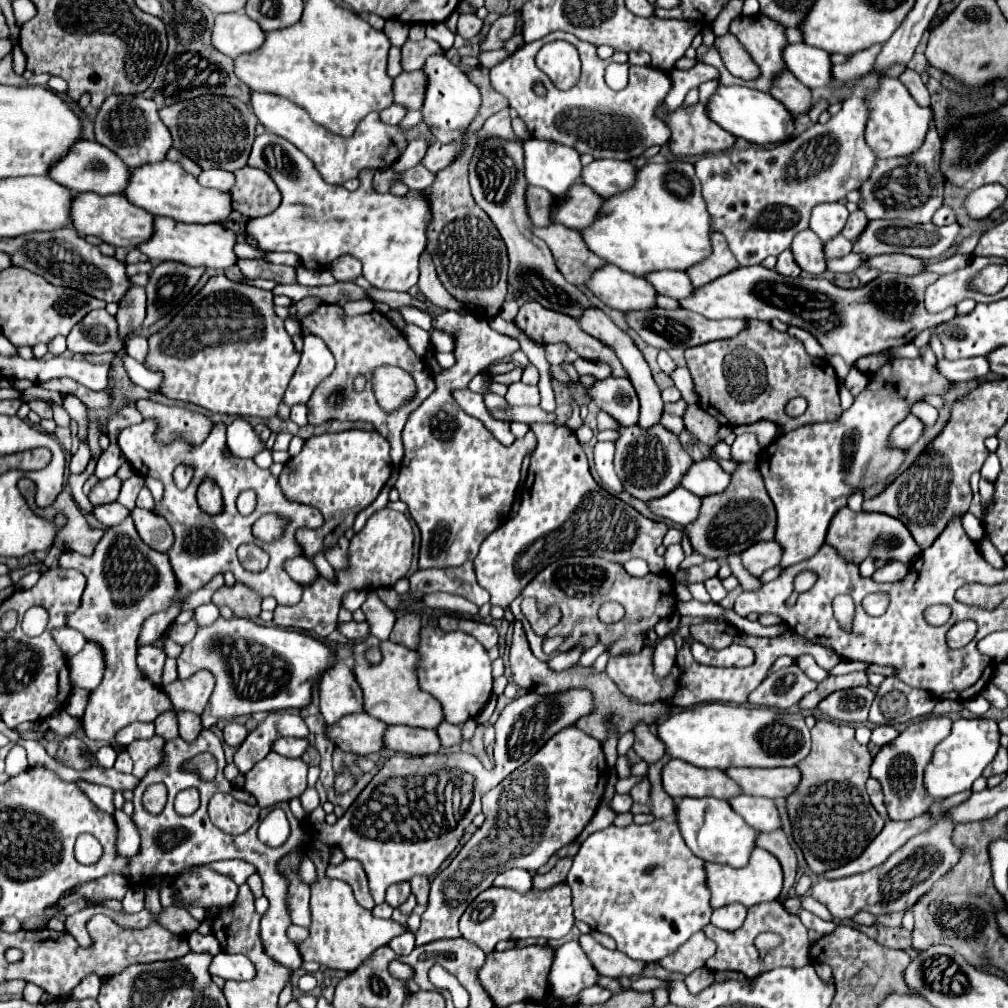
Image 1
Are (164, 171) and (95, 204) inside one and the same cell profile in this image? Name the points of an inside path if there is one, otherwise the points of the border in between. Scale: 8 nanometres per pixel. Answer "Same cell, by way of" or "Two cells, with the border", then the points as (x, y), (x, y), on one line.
Two cells, with the border (124, 194), (132, 203), (134, 203), (134, 205), (137, 205), (138, 207), (145, 209), (146, 211), (148, 211), (148, 213), (155, 215), (155, 217)

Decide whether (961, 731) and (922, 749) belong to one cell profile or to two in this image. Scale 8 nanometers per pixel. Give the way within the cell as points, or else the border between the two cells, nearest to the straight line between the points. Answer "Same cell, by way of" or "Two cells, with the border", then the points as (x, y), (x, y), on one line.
Two cells, with the border (943, 798), (929, 796), (928, 791), (925, 790), (924, 773), (929, 760), (932, 760), (936, 745), (946, 739), (949, 732), (952, 732), (953, 722)

